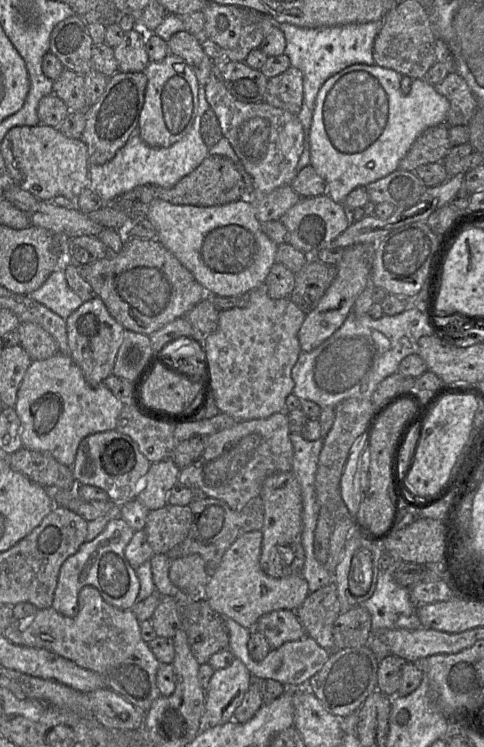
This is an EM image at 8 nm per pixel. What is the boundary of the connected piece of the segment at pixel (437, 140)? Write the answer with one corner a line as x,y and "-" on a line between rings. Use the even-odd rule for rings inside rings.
444,123
424,130
399,162
398,169
414,171
423,164
442,162
452,147
448,128

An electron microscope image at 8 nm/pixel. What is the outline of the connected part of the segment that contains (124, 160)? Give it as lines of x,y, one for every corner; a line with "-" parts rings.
199,85
199,106
190,131
179,141
169,147
155,148
147,145
141,138
137,127
130,135
125,145
108,162
89,167
90,184
104,202
109,202
116,196
128,192
139,185
157,185
172,187
181,178
196,169
209,155
209,147
201,137
200,125
203,114
210,108
206,99
205,86

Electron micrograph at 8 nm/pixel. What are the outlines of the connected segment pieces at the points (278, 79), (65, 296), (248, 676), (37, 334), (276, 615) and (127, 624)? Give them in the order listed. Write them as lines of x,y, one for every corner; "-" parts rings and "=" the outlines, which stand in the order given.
290,66
268,80
263,102
297,115
301,110
303,97
303,74
=
62,268
54,270
42,286
28,296
65,320
84,302
69,287
=
234,658
228,667
215,670
205,690
204,726
223,724
233,720
234,712
252,682
252,674
243,662
237,658
=
21,322
17,328
20,345
32,360
44,360
59,352
54,338
41,326
31,322
=
280,609
261,616
254,628
267,639
271,649
306,636
306,632
295,611
=
85,586
79,592
79,612
76,617
66,617
53,608
38,610
28,621
15,620
3,631
3,636
16,645
43,648
64,657
79,667
101,675
105,687
121,695
138,710
145,713
160,697
157,687
157,671
160,662
141,637
140,622
132,610
121,610
104,601
99,591

